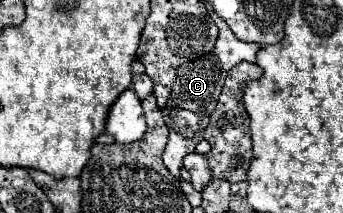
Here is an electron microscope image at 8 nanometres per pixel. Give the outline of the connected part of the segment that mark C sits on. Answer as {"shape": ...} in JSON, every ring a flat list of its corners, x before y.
{"shape":[[221,22,217,26,219,26,219,38,217,38,213,52,209,52,201,60,185,64,185,68,179,70,177,84,173,86,173,96,167,108,163,110,163,118,169,128,169,142,163,152,163,162,175,178,181,178,179,170,183,168,183,158,195,152,195,146,203,140,203,132,209,124,209,114,213,112,213,106,217,104,217,98,225,82,225,74,233,68,233,60,235,62,245,62,245,60,255,62,255,54,261,50,259,44,237,42,237,46,233,46,233,32,227,28,227,24]]}

